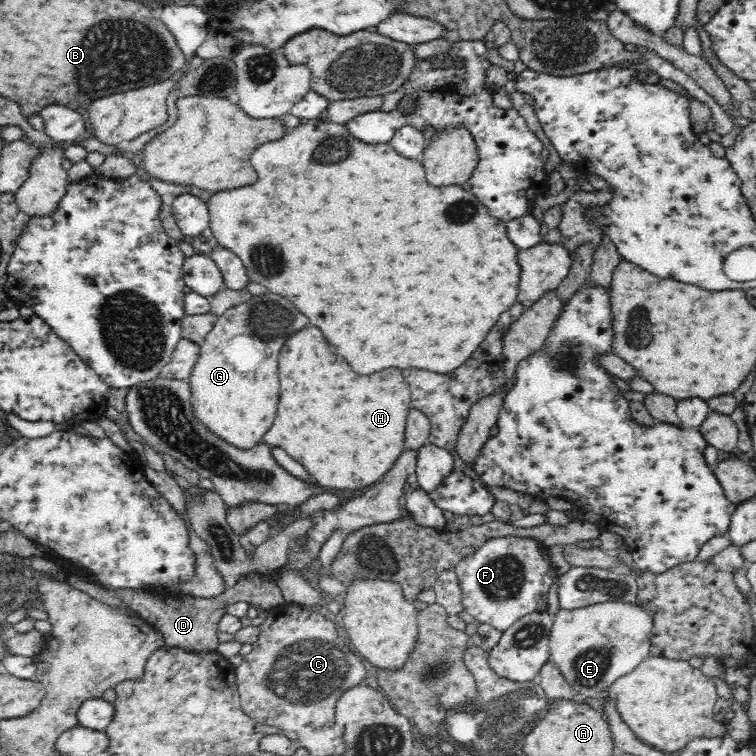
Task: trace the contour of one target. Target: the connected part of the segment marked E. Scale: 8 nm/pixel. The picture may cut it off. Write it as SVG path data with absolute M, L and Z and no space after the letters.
M606 601L577 609L564 609L560 607L554 614L552 630L549 632L549 653L551 654L549 660L558 667L558 670L560 670L564 679L575 691L578 691L585 697L590 696L590 698L602 698L602 696L606 696L606 694L604 694L604 690L606 690L608 686L612 685L616 680L618 680L618 678L620 678L620 676L624 676L624 674L628 674L628 672L633 672L640 662L651 655L650 638L652 636L652 626L652 615L636 603Z

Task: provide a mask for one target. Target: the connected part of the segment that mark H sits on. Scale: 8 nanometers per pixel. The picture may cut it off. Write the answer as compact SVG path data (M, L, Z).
M310 326L288 338L280 352L280 404L272 428L264 434L264 442L288 450L321 487L364 488L378 482L404 452L404 428L410 406L410 390L400 370L390 368L372 376L360 376L328 346L324 334Z

